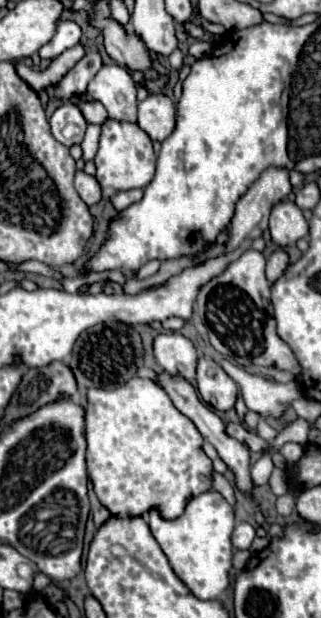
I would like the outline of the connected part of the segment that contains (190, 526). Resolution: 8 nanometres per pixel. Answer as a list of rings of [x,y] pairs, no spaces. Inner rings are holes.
[[[208,491],[198,495],[198,499],[190,499],[184,515],[174,521],[166,521],[156,511],[150,511],[148,525],[178,579],[198,599],[218,599],[222,591],[228,589],[228,571],[232,567],[230,535],[234,529],[234,509],[218,491]]]

